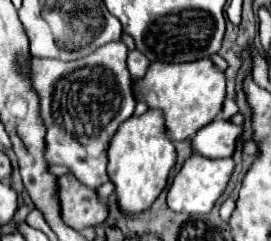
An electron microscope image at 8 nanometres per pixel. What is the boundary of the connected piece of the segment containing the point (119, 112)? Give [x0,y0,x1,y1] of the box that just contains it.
[33,41,135,187]

